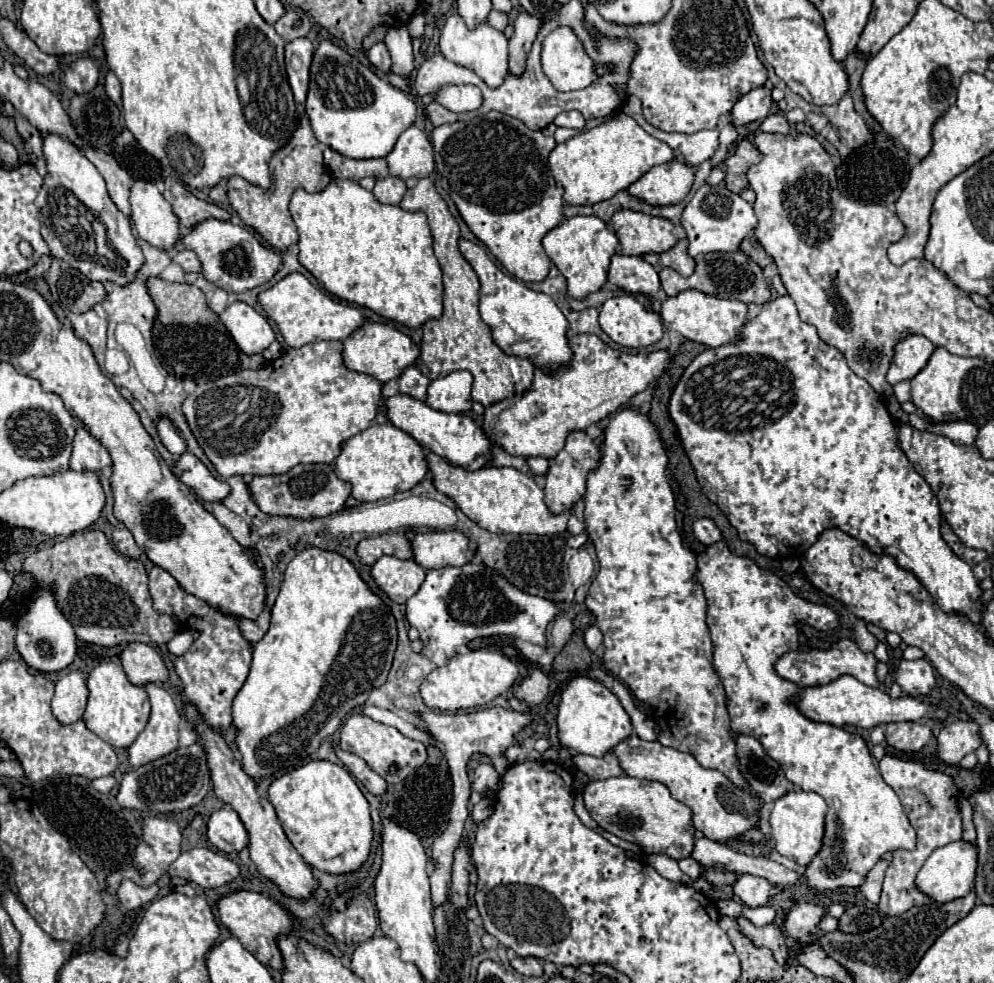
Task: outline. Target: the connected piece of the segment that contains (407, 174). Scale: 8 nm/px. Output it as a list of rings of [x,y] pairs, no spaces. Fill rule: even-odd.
[[[417,126],[407,128],[399,138],[395,148],[385,156],[389,164],[389,172],[397,178],[423,178],[429,176],[435,168],[433,162],[433,146],[429,136]]]

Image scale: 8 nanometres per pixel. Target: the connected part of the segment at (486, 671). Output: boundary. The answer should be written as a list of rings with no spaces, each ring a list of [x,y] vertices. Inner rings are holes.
[[[471,650],[457,658],[451,658],[445,666],[435,668],[421,684],[421,696],[429,708],[443,712],[455,712],[489,704],[493,698],[507,692],[517,680],[517,666],[507,658],[491,650]]]

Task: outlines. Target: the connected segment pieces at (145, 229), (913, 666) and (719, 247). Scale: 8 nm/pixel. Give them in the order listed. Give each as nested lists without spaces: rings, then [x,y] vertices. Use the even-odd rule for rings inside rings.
[[[137,180],[131,188],[131,218],[139,232],[139,238],[159,250],[175,248],[181,240],[179,218],[171,210],[171,204],[163,198],[153,182]]]
[[[901,660],[897,668],[895,682],[903,688],[907,696],[925,696],[935,686],[935,670],[929,660]]]
[[[721,182],[717,186],[703,184],[691,202],[685,206],[683,216],[681,216],[681,226],[687,232],[689,240],[689,256],[699,256],[699,254],[709,254],[709,252],[731,252],[737,250],[741,240],[753,232],[757,226],[757,216],[753,212],[753,206],[745,202],[739,194],[727,190],[727,186]]]

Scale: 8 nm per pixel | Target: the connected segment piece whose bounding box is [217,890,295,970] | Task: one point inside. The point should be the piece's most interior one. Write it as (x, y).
(257, 921)

